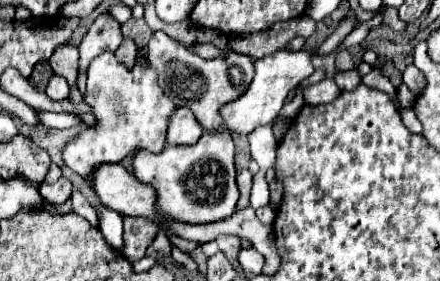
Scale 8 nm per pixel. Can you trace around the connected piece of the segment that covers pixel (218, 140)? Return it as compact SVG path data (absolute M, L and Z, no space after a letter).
M204 131L196 145L166 145L164 153L156 155L150 151L138 151L134 155L134 175L154 185L158 191L158 211L164 217L176 217L186 223L212 223L234 215L238 203L238 185L236 185L236 167L234 167L236 145L230 131Z

